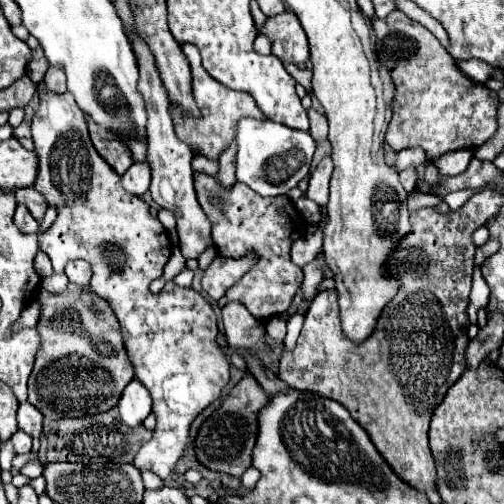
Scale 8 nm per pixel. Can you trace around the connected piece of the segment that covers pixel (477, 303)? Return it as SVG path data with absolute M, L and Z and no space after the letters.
M475 265L472 275L472 288L469 296L467 313L469 323L477 325L478 310L486 308L490 296L490 289L484 280L481 268Z

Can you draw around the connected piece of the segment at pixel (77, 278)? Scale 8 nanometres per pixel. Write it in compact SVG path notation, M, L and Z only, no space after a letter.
M69 261L65 267L65 273L71 283L81 285L81 287L89 287L89 279L93 275L89 263L85 263L85 261Z

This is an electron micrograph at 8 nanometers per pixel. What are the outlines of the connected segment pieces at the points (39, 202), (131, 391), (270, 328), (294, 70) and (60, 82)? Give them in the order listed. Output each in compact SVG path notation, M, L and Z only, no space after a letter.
M33 187L15 189L13 193L15 193L15 197L17 197L17 203L23 203L23 205L33 213L33 217L41 223L43 217L45 217L45 211L47 211L47 207L49 207L49 203L45 203L45 197L43 197L37 189L33 189Z
M133 379L125 387L117 407L119 407L119 413L121 413L121 421L129 427L137 427L151 413L151 395L141 381Z
M271 317L265 324L266 333L277 341L283 341L286 336L286 321L278 319L277 317Z
M284 63L285 69L292 75L296 82L301 84L307 92L312 92L311 78L312 71L310 69L300 69L292 63Z
M49 67L49 71L45 73L45 83L51 91L55 93L65 93L65 73L61 71L61 67Z

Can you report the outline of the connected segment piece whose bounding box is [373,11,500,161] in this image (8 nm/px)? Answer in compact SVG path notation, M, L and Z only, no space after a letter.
M393 11L385 19L375 17L373 27L377 33L377 55L389 67L397 89L393 119L385 135L387 145L395 151L423 147L427 157L435 161L443 153L479 147L493 137L500 104L497 93L467 79L431 31L401 11Z

